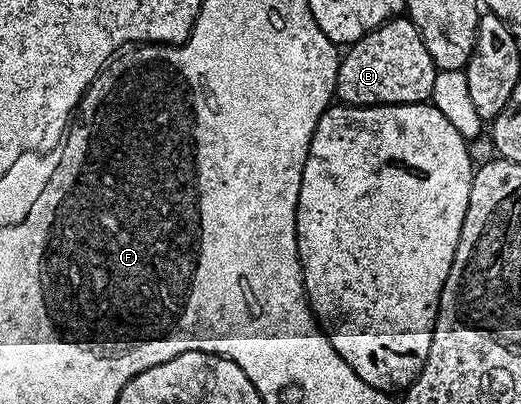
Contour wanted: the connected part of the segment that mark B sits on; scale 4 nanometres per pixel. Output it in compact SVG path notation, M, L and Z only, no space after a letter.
M407 17L388 19L343 52L335 98L350 107L427 103L432 97L436 72L434 61L412 20Z

